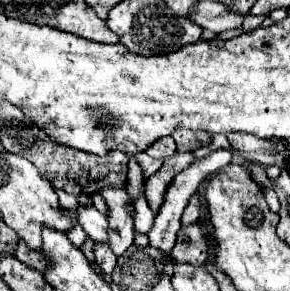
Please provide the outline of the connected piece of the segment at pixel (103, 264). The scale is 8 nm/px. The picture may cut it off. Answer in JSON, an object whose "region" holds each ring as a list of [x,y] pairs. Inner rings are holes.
{"region":[[[94,242],[94,260],[100,264],[100,268],[106,272],[106,274],[112,274],[114,266],[116,266],[116,256],[114,252],[110,250],[110,246],[106,242]]]}

